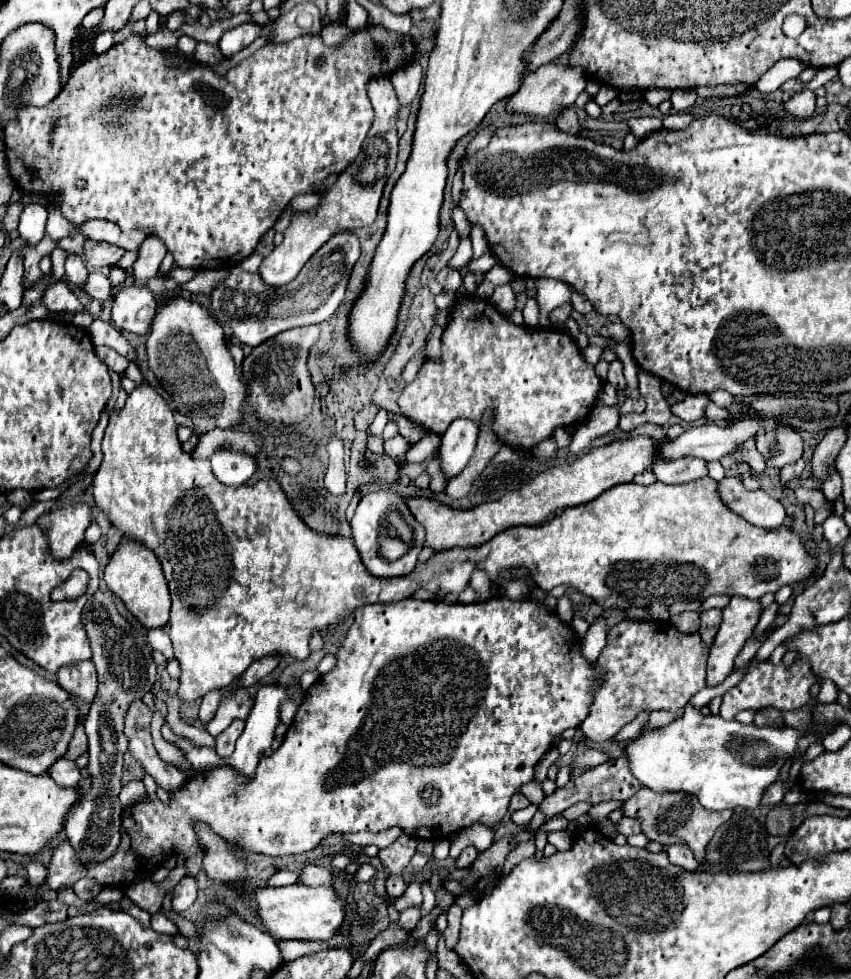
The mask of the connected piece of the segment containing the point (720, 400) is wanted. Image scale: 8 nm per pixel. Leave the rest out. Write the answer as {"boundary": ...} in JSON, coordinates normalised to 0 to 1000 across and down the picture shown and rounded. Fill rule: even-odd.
{"boundary":[[[851,398],[837,400],[832,402],[832,406],[837,411],[840,411],[840,413],[847,417],[854,417],[854,415],[858,415],[863,409],[863,406]]]}

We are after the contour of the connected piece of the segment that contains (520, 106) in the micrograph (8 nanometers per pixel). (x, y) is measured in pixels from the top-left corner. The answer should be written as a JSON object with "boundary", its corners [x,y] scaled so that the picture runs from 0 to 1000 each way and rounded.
{"boundary":[[[650,63],[645,67],[636,67],[636,72],[622,74],[617,78],[615,88],[610,90],[608,96],[603,96],[603,100],[596,106],[596,112],[598,114],[612,114],[612,116],[640,121],[640,118],[655,116],[662,110],[671,108],[678,102],[678,98],[687,92],[687,88],[690,88],[687,72],[678,72],[678,69],[669,67],[669,65],[655,65],[655,63]]]}

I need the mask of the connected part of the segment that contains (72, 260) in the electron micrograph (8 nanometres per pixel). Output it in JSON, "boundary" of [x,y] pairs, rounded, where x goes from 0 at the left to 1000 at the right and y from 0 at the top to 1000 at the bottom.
{"boundary":[[[81,259],[81,261],[79,261],[76,278],[79,278],[81,288],[83,288],[86,292],[90,292],[90,294],[95,294],[95,292],[100,290],[102,280],[105,280],[102,274],[100,274],[100,270],[98,270],[98,264],[93,264],[90,259]]]}

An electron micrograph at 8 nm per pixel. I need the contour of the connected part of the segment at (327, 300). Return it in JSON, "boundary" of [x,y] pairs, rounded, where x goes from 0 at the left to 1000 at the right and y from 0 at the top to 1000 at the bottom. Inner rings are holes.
{"boundary":[[[415,237],[394,239],[356,272],[354,280],[340,292],[311,292],[302,278],[271,274],[271,280],[248,298],[248,317],[257,331],[269,331],[274,343],[290,353],[304,353],[328,339],[382,329],[401,311],[412,276],[422,264],[422,245]]]}

